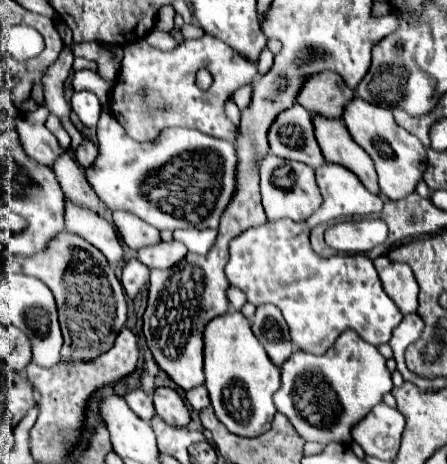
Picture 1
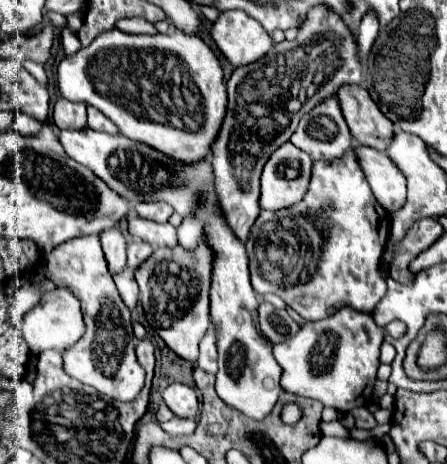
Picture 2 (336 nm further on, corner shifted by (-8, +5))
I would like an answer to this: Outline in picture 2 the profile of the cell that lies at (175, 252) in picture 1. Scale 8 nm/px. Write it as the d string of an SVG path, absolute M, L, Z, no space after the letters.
M140 217L128 219L128 231L132 237L150 243L152 247L176 247L178 235L170 223L152 223Z

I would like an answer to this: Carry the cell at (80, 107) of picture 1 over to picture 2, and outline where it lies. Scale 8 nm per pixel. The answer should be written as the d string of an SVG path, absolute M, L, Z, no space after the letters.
M88 105L88 127L96 129L96 131L106 131L106 133L118 133L114 123L92 105Z

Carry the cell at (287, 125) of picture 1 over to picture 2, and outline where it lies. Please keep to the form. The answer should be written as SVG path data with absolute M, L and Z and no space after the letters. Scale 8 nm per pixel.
M336 97L326 99L304 115L290 141L306 151L312 161L338 159L344 155L352 147L352 135L344 123Z

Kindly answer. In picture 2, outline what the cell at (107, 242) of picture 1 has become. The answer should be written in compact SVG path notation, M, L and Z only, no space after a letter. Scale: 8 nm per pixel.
M128 267L122 269L120 273L116 273L114 283L116 283L116 287L118 287L120 297L124 299L124 303L126 303L130 309L134 309L134 305L136 305L136 301L138 301L138 283L136 283L136 279L134 279L134 271L130 271Z

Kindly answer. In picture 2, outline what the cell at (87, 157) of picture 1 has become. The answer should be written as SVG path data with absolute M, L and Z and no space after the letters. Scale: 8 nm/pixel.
M58 99L54 105L54 123L58 129L68 131L80 131L86 127L86 105L84 103L72 103L68 99Z

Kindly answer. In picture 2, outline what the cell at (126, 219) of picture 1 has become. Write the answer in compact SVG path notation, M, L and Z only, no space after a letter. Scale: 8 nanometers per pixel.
M136 203L134 213L142 219L150 219L150 221L156 221L156 223L166 223L168 217L174 211L166 203Z

